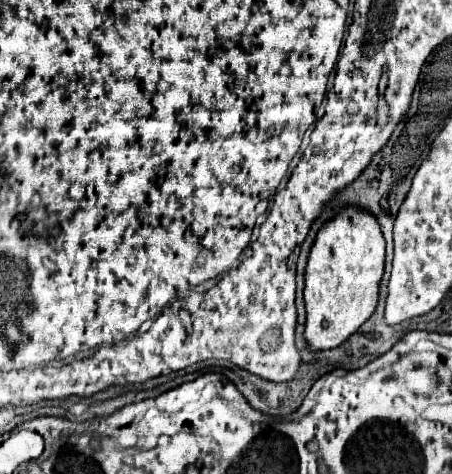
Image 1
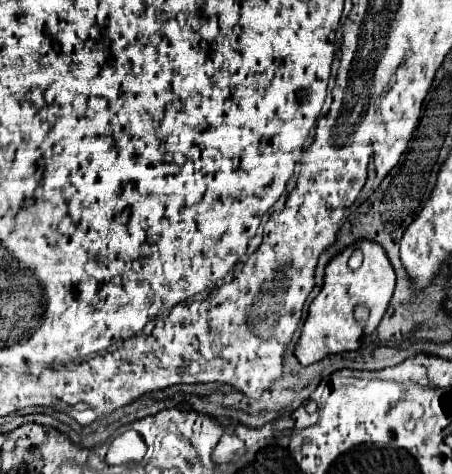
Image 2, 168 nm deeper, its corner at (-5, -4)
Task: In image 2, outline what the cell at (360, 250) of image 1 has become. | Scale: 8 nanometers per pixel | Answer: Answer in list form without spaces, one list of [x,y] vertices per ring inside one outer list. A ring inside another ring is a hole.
[[[359,239],[359,249],[363,251],[363,263],[359,269],[349,269],[347,265],[351,253],[355,251],[355,243],[351,247],[345,247],[327,263],[323,287],[309,307],[309,315],[305,319],[299,343],[295,347],[295,357],[299,359],[301,365],[313,365],[331,353],[345,353],[359,349],[361,339],[373,333],[379,321],[383,319],[383,313],[387,311],[387,305],[393,295],[395,271],[387,259],[387,253],[383,253],[379,243],[371,243],[371,239]],[[359,305],[367,307],[371,315],[365,329],[361,329],[353,317]]]

